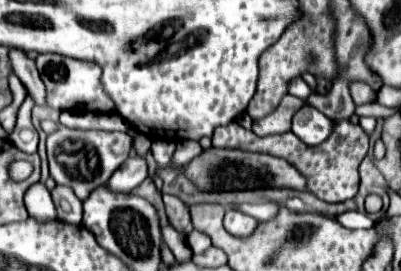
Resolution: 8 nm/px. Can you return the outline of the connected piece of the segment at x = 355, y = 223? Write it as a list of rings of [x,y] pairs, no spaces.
[[[344,212],[338,216],[340,224],[344,228],[350,228],[350,230],[360,230],[360,228],[372,228],[374,222],[366,216],[366,214],[360,214],[360,212]]]

